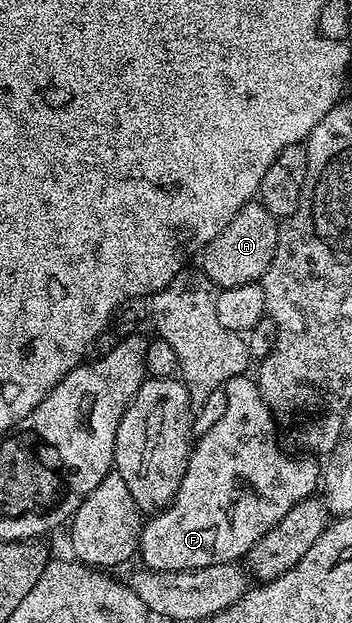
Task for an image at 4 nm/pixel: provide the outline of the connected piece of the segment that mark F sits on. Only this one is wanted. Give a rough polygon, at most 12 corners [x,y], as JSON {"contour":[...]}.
{"contour":[[225,383],[182,485],[145,522],[153,571],[240,561],[322,471]]}

